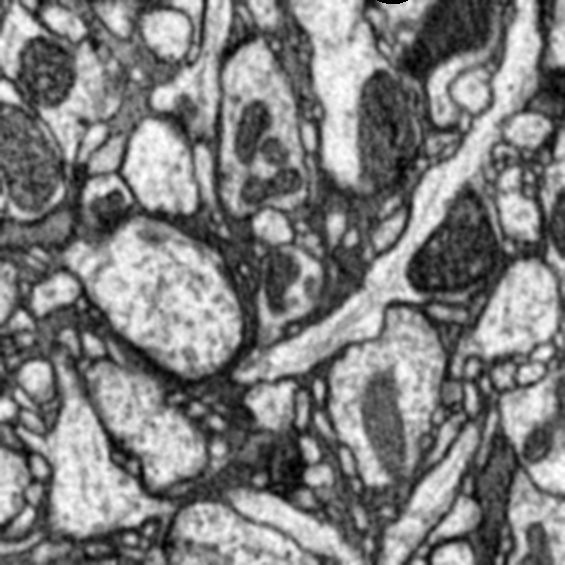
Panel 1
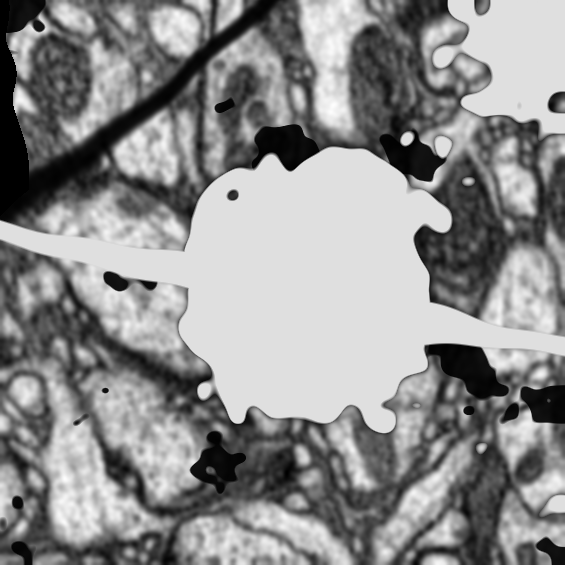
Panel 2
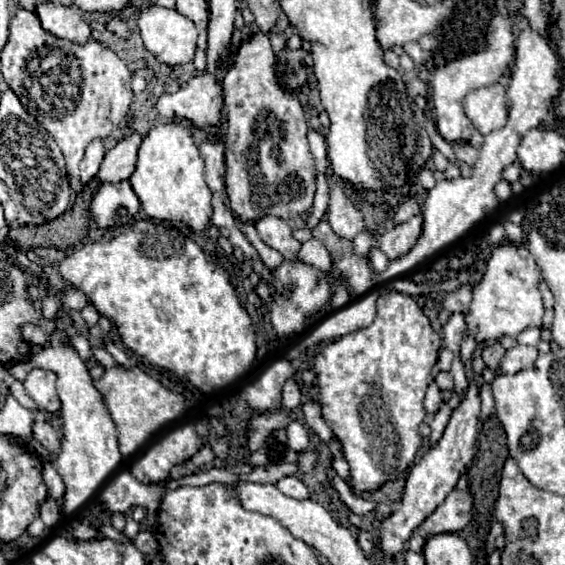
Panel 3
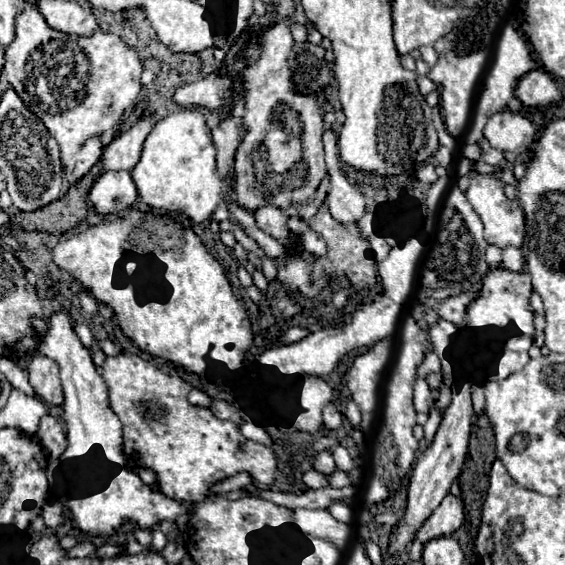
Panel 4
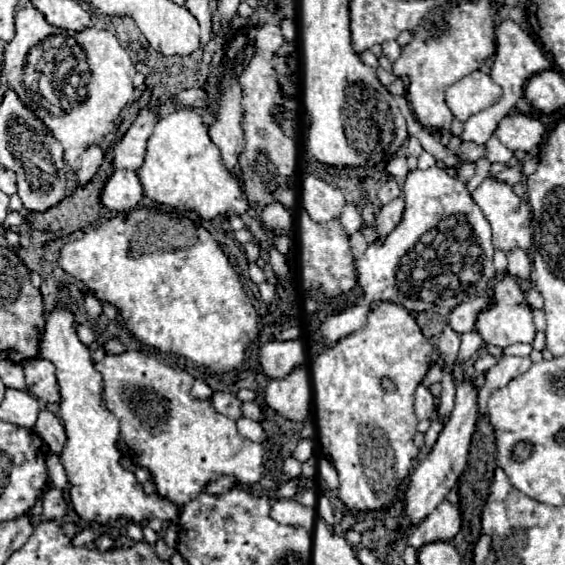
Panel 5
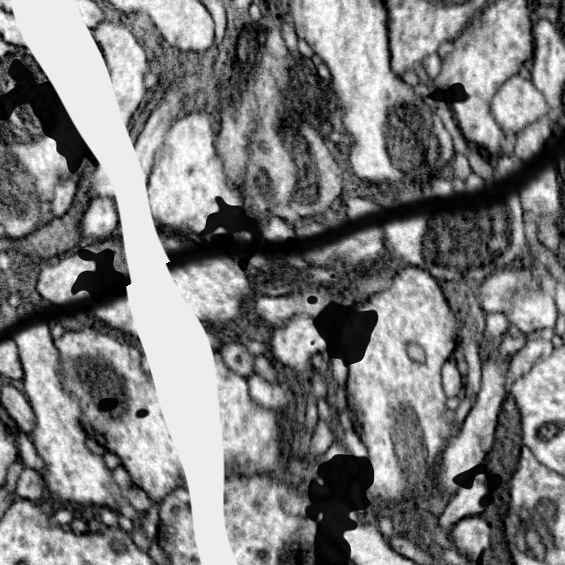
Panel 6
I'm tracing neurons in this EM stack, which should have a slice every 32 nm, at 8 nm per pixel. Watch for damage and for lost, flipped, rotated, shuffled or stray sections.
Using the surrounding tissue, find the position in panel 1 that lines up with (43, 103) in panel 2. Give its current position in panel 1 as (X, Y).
(25, 96)

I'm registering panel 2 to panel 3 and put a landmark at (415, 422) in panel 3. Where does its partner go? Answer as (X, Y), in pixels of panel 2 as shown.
(413, 446)

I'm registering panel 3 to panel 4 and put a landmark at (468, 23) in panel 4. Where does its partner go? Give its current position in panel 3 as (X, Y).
(457, 22)

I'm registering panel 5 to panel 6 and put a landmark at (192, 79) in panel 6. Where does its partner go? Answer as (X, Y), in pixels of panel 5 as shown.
(178, 80)

